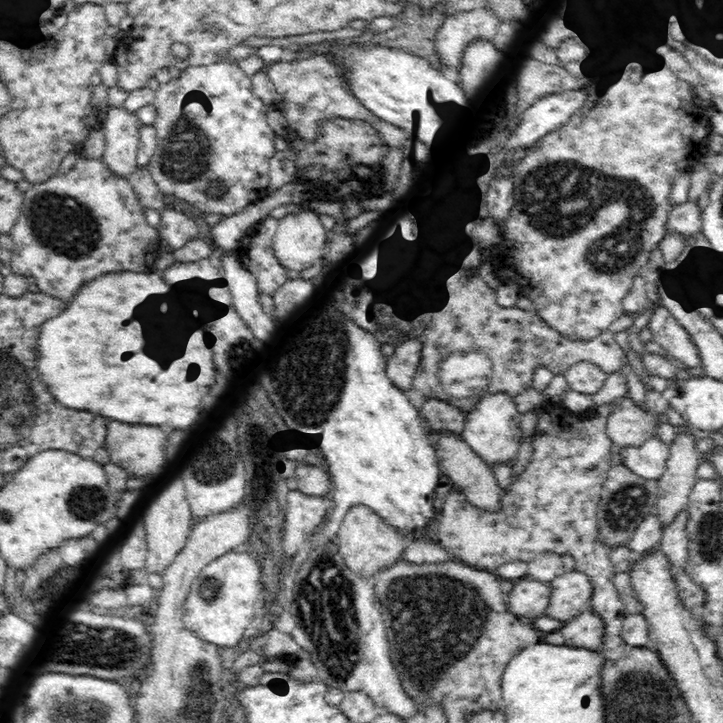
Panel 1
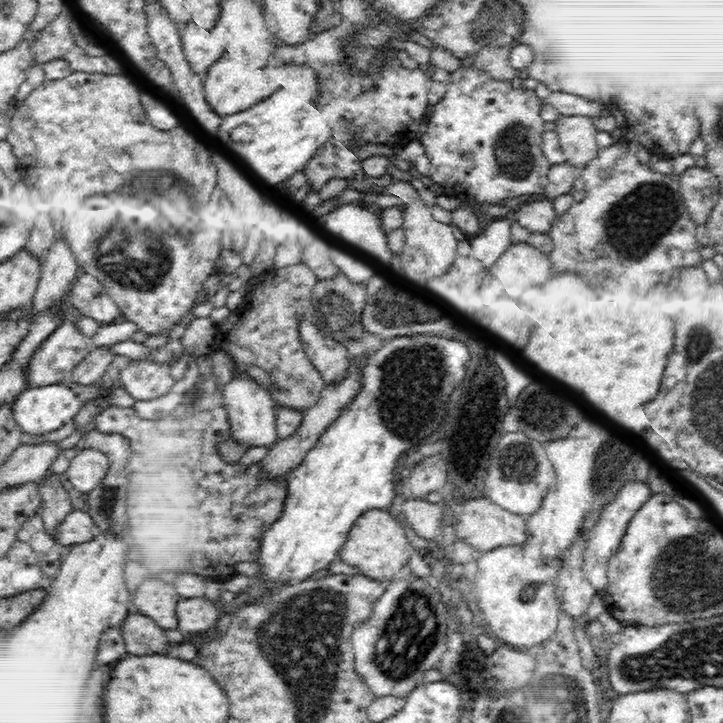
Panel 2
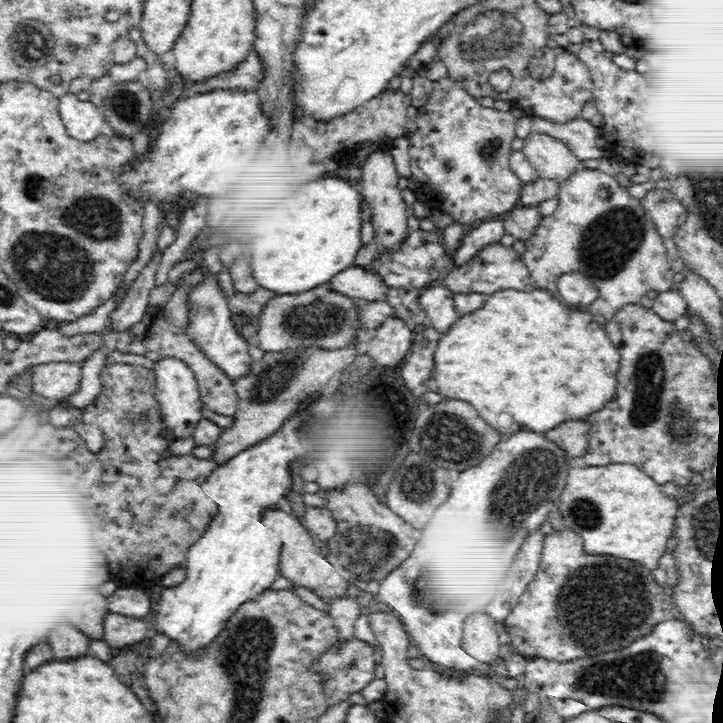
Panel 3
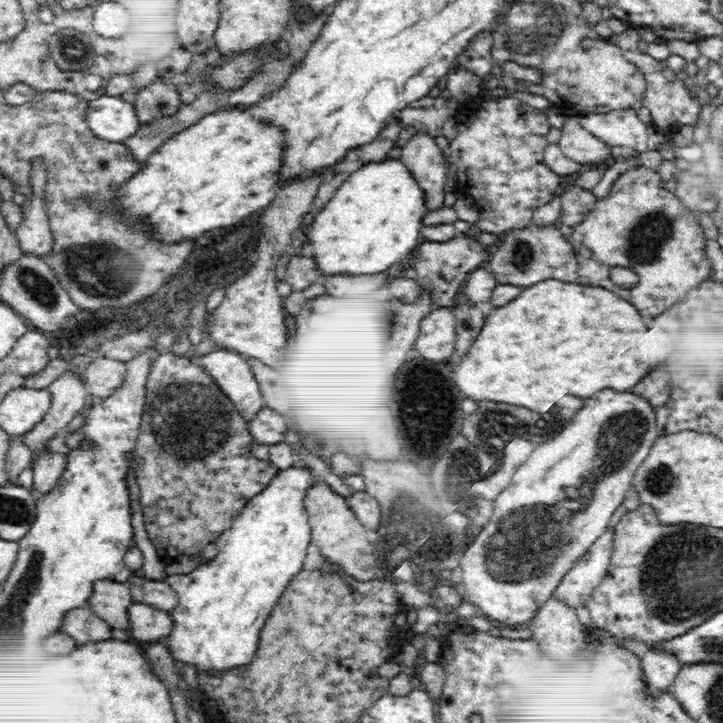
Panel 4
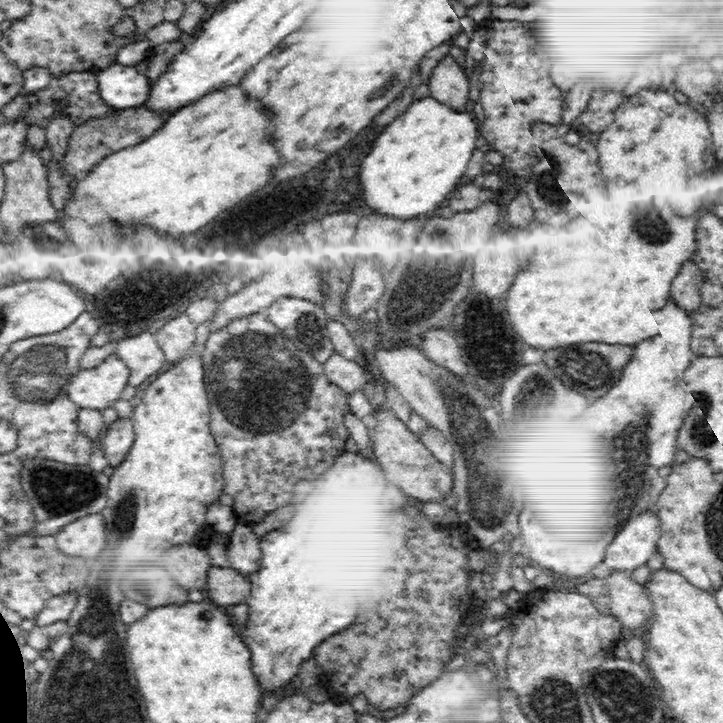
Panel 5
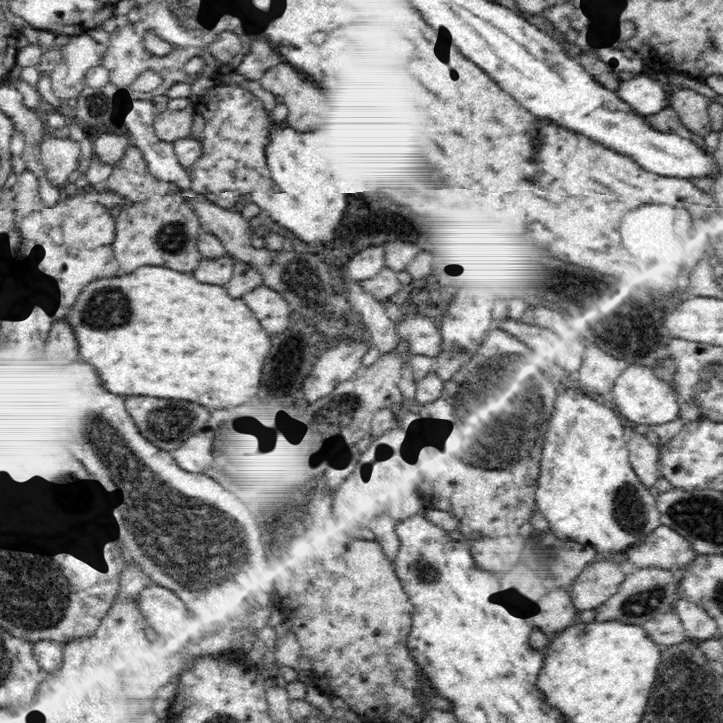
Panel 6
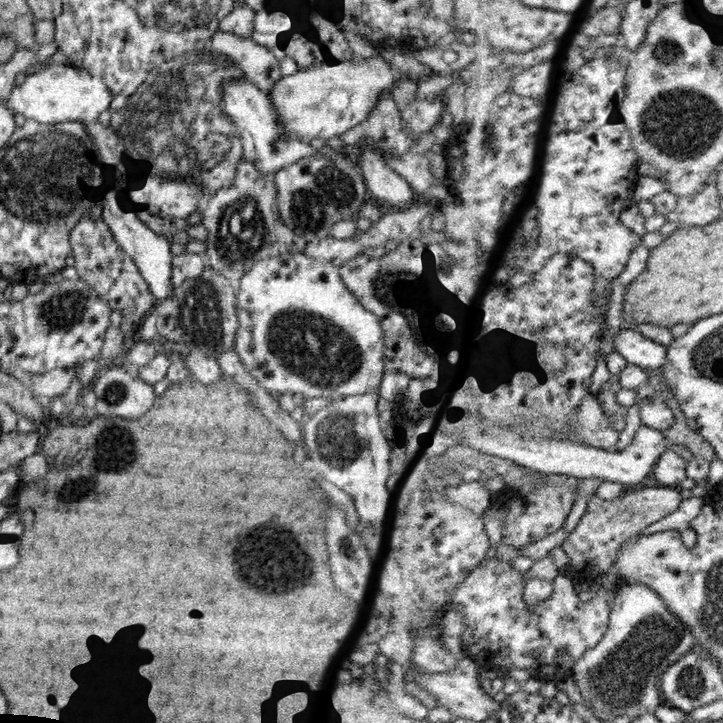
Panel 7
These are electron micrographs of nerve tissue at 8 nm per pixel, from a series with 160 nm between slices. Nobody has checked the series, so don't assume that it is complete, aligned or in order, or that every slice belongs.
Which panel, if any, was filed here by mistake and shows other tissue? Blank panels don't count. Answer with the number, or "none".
7

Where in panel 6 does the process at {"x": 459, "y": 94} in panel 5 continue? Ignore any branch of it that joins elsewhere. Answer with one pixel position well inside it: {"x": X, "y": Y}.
{"x": 308, "y": 108}

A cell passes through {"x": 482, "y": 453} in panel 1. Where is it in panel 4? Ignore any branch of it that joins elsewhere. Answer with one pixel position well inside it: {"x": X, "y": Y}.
{"x": 232, "y": 371}

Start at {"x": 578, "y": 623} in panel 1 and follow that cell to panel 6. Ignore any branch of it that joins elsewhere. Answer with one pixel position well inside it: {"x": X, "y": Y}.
{"x": 644, "y": 593}

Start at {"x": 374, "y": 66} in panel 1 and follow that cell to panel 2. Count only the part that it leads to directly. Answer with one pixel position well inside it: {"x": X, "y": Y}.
{"x": 265, "y": 146}

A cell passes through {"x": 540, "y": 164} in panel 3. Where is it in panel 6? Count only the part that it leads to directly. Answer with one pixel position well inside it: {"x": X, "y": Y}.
{"x": 171, "y": 125}

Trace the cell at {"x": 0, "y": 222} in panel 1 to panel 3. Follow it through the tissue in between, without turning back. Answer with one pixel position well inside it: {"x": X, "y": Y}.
{"x": 666, "y": 213}

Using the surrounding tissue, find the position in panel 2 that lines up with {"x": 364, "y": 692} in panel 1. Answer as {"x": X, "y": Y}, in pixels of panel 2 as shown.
{"x": 373, "y": 702}

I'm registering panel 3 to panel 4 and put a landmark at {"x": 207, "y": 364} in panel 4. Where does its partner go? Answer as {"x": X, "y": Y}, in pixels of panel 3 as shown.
{"x": 160, "y": 361}

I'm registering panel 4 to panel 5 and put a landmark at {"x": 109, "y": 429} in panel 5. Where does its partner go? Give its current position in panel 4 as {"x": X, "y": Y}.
{"x": 37, "y": 454}

